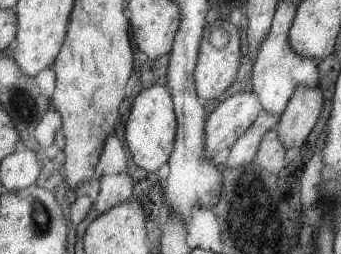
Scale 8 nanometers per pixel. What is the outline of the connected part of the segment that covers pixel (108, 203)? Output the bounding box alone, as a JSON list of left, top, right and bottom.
[94,173,132,215]

